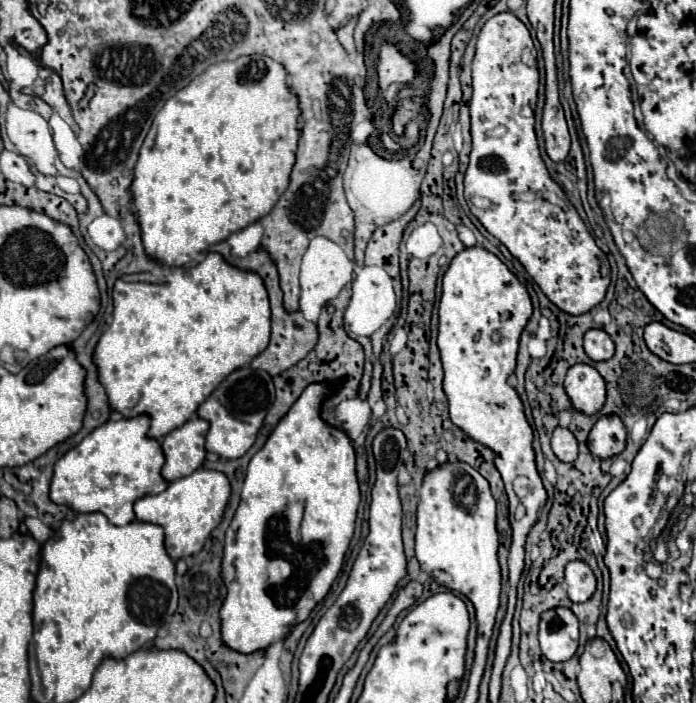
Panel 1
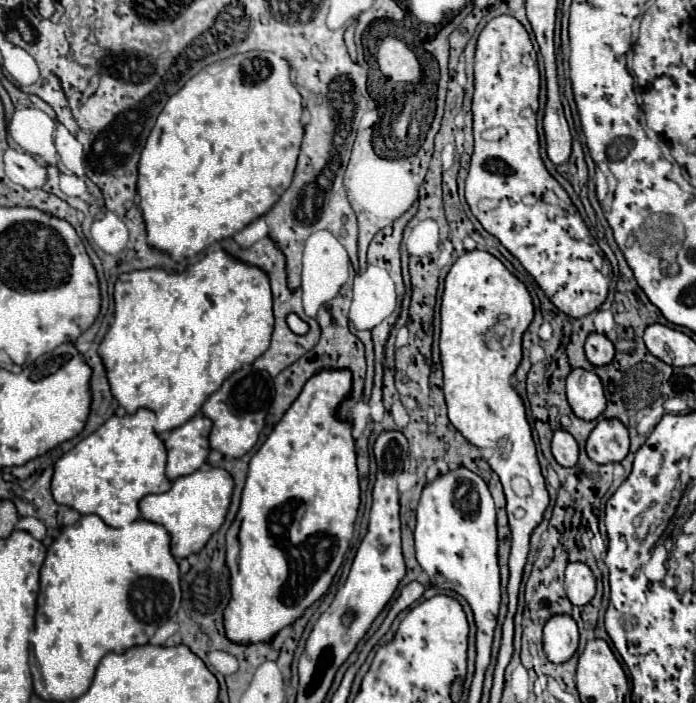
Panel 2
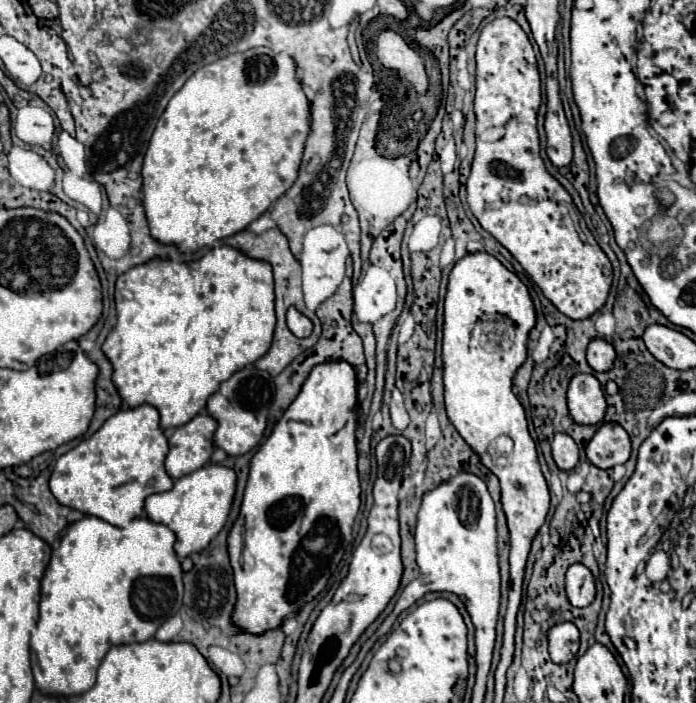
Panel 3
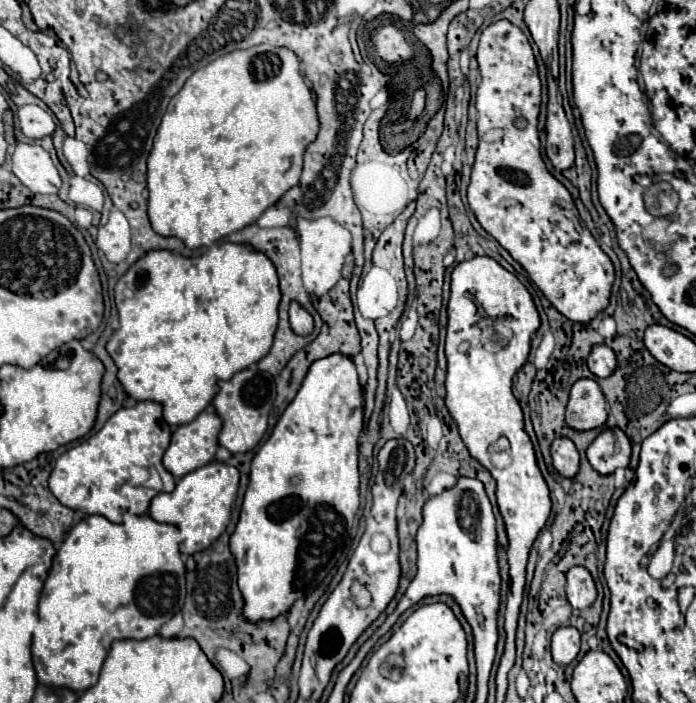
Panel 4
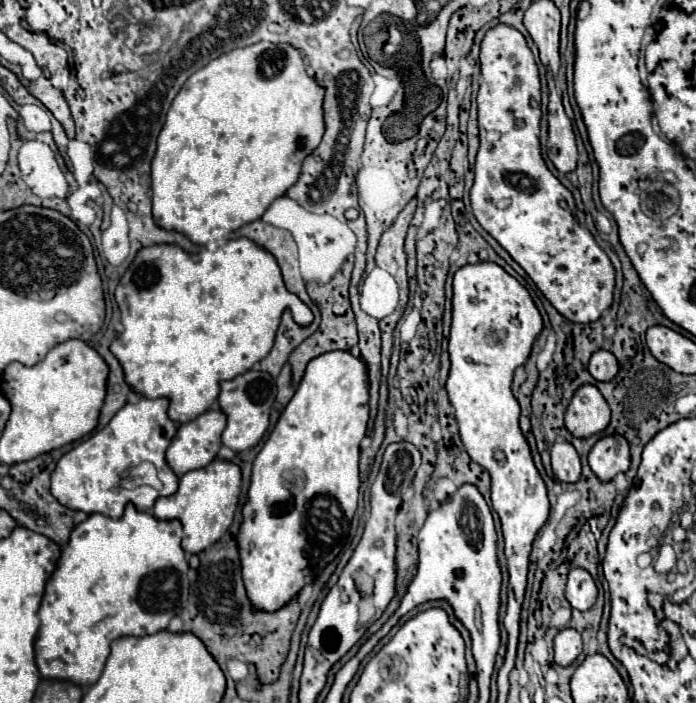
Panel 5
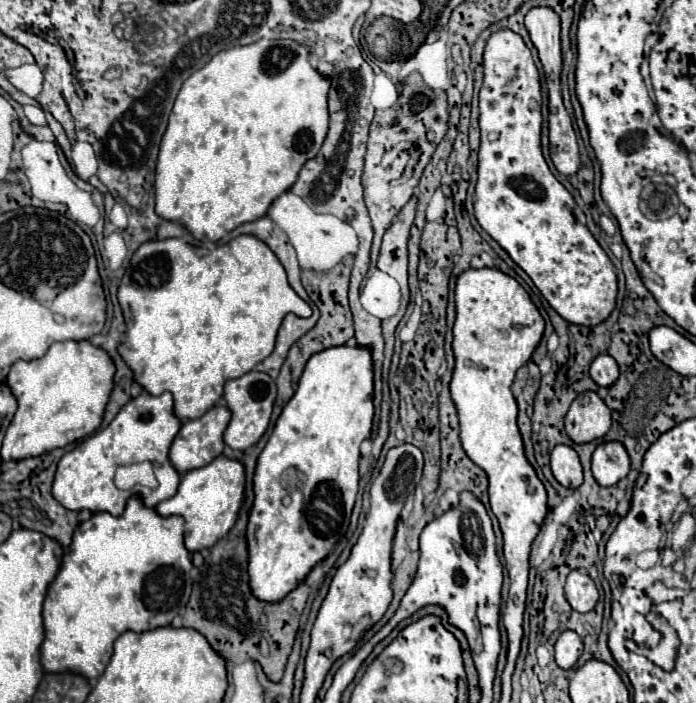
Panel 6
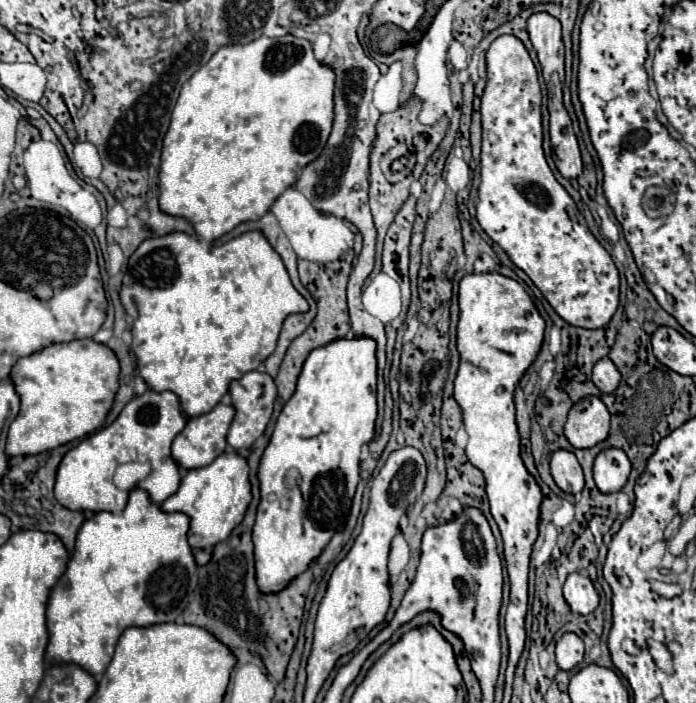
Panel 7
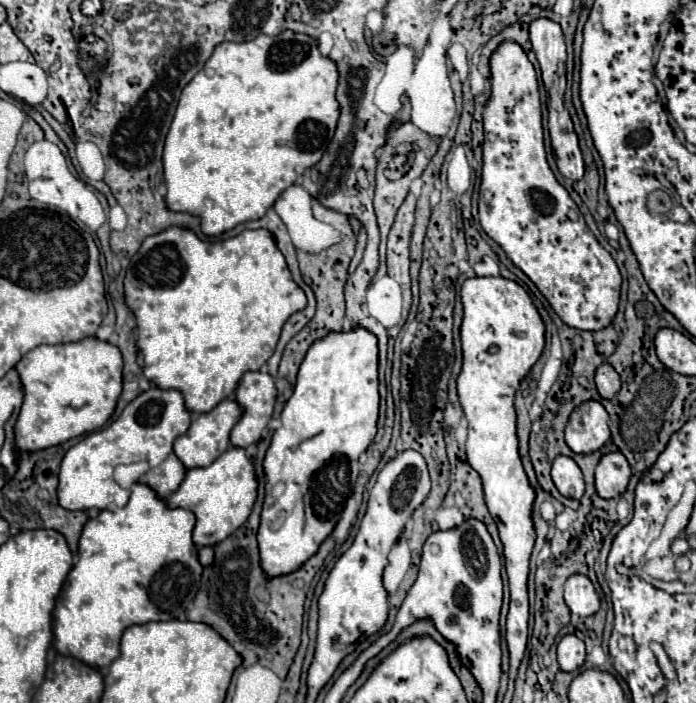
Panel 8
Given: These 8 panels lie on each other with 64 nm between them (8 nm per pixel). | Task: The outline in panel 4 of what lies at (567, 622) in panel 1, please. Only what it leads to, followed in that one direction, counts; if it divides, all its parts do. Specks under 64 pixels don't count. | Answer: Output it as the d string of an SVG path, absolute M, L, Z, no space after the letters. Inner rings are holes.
M562 626L552 636L552 658L560 666L568 666L580 652L580 632L572 626Z

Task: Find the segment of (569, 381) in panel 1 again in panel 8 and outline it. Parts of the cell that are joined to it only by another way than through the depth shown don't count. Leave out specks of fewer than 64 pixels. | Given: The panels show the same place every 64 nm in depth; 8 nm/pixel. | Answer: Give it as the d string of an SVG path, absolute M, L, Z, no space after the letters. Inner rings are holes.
M600 402L580 404L566 424L566 444L576 454L592 454L610 440L608 412Z

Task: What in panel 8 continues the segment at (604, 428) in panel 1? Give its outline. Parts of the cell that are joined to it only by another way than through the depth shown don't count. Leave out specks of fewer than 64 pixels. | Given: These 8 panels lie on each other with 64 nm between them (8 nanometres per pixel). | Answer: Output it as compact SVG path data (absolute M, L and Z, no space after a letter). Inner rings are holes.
M620 452L602 456L602 460L596 466L596 492L600 498L618 500L626 492L628 480L630 480L630 466Z

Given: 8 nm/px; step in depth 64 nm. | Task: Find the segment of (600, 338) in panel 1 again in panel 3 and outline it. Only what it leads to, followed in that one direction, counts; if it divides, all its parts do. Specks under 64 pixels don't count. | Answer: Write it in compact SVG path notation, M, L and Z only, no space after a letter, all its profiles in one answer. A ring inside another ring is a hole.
M592 340L588 348L588 364L594 372L608 372L614 366L616 352L606 340Z

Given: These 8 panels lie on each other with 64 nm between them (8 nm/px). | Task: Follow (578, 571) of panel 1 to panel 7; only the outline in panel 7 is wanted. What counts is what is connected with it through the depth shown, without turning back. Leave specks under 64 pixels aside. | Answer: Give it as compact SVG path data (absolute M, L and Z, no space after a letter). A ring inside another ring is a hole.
M578 572L570 574L564 584L564 598L572 612L576 614L590 614L598 608L598 592L594 590L594 584L588 576L582 576Z

